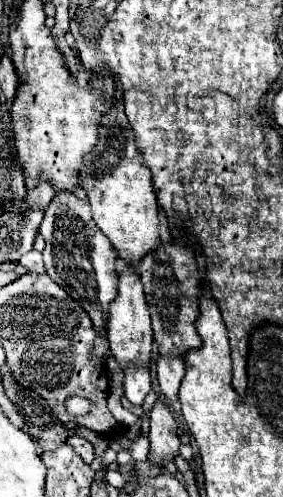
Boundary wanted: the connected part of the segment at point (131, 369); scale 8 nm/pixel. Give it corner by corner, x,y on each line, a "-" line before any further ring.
130,362
126,366
126,378
124,378
124,388
126,388
126,398
132,404
142,404
148,390
150,390
150,368
148,366
138,366

